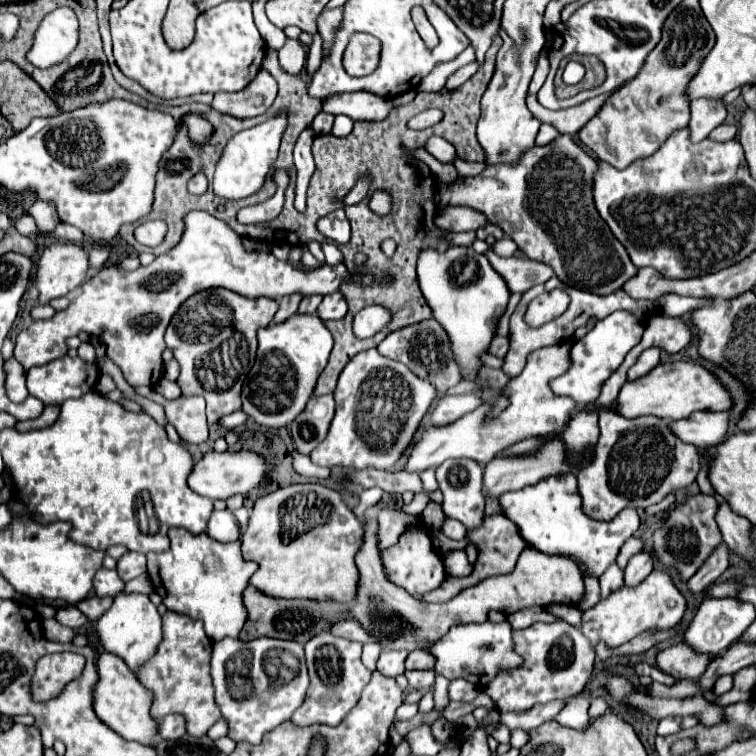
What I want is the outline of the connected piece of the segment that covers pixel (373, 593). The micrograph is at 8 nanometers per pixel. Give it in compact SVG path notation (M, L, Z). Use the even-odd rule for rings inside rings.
M364 518L366 538L356 556L356 564L360 570L360 588L356 596L356 606L352 608L352 616L380 642L386 650L416 650L426 648L420 642L434 642L444 636L456 624L480 624L488 620L488 610L500 610L504 614L512 614L530 606L548 606L552 602L558 604L580 604L584 596L584 578L572 560L562 560L560 556L544 556L544 552L536 552L536 548L528 546L520 558L516 568L510 574L490 576L476 586L466 588L452 600L444 604L424 604L418 598L404 592L404 588L392 584L382 568L380 548L376 542L376 518Z

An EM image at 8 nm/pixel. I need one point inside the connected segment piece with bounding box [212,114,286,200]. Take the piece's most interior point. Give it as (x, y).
(247, 161)

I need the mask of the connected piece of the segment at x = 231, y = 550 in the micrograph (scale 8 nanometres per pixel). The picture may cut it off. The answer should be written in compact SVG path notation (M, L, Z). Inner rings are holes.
M170 528L168 536L172 540L170 550L148 554L148 576L154 590L164 598L168 610L202 620L210 640L238 638L248 620L242 592L258 564L242 558L240 540L218 542L206 532L194 536L184 528Z

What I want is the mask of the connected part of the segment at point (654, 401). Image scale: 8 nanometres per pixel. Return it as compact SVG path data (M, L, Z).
M666 362L658 364L648 376L626 382L618 394L618 412L626 418L638 418L644 414L682 420L696 410L730 410L734 400L730 390L720 382L716 374L696 362Z

